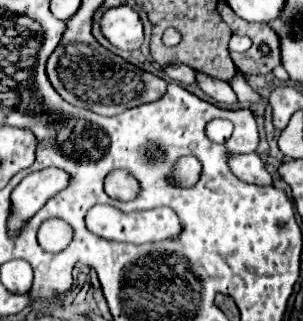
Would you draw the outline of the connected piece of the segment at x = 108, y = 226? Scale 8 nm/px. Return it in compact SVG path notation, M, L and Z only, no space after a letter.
M94 205L86 213L86 225L98 237L122 241L122 243L136 243L136 245L160 243L160 241L166 241L166 239L174 239L182 231L180 219L168 207L158 207L158 209L150 209L150 211L136 211L136 213L122 213L114 207L110 207L110 205Z

